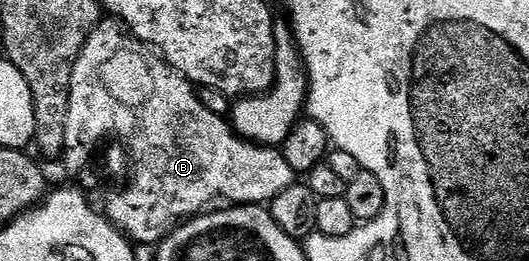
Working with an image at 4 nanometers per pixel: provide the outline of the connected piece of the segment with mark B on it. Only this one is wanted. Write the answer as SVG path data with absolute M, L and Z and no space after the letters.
M114 18L100 19L98 26L89 34L73 66L73 82L69 90L69 114L65 118L65 148L61 160L62 163L67 163L68 174L76 180L72 181L86 194L91 207L107 217L128 240L136 245L158 245L159 241L180 222L214 209L216 206L266 205L277 194L281 194L281 190L285 190L297 180L297 173L289 170L289 162L285 162L282 151L278 147L254 144L252 140L243 139L224 117L213 114L213 110L209 110L209 106L201 102L196 85L185 79L176 68L172 68L160 53L152 50L143 41L135 39L130 31Z

